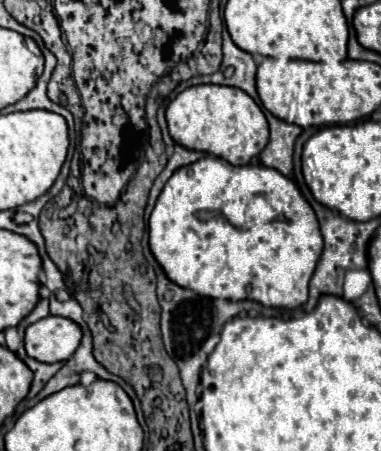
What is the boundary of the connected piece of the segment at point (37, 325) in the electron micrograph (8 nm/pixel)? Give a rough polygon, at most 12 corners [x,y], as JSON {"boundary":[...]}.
{"boundary":[[46,316],[26,328],[26,352],[64,362],[78,348],[80,326]]}

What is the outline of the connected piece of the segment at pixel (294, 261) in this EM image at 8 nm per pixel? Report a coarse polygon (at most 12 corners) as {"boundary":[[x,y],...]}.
{"boundary":[[216,156],[150,214],[168,280],[306,304],[324,248],[292,180]]}

